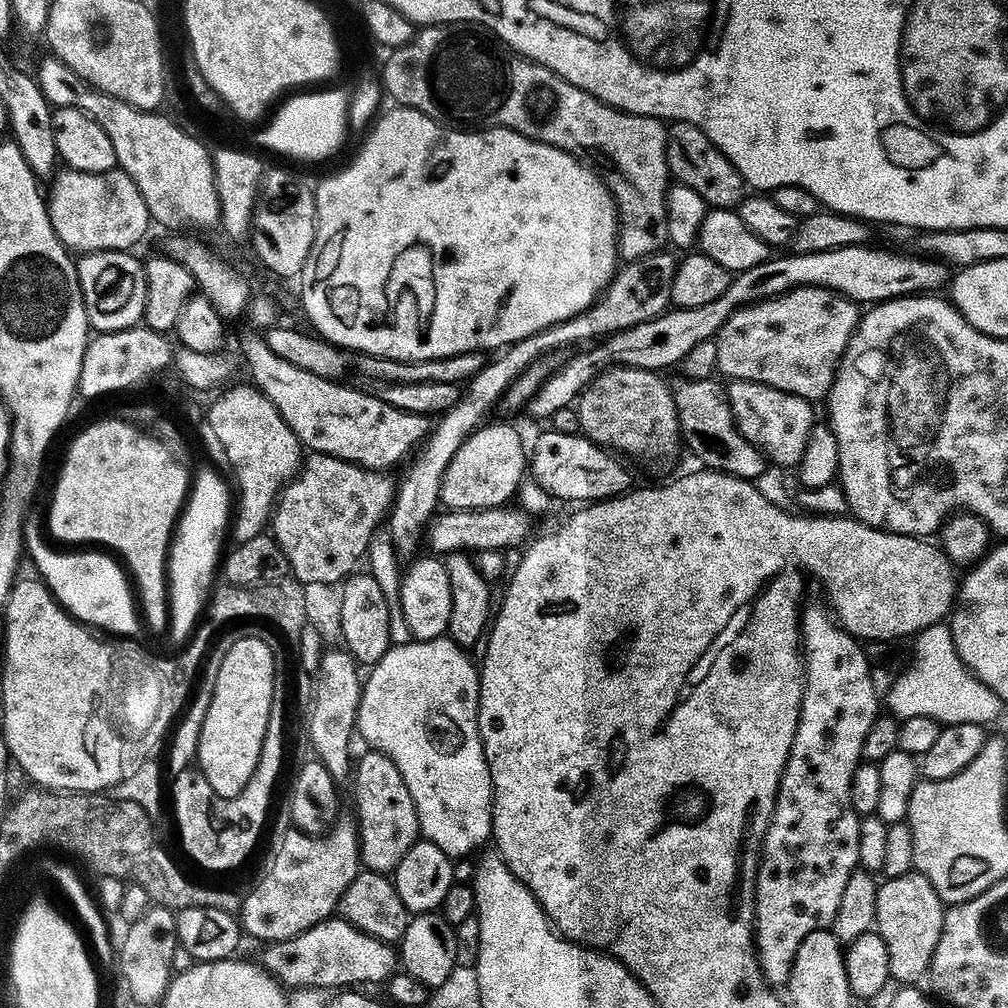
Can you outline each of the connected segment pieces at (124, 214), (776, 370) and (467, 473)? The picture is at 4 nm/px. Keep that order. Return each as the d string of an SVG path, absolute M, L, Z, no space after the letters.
M65 167L55 173L52 182L52 193L46 196L48 213L58 238L73 253L132 252L135 244L147 238L148 227L153 227L142 190L123 170L86 174Z
M795 288L784 296L742 308L732 313L716 336L719 375L728 376L729 381L749 380L765 384L809 402L827 401L832 393L832 383L836 381L836 371L860 325L861 315L861 305L829 288Z
M485 423L477 428L476 432L458 450L458 454L450 462L450 466L444 475L444 485L440 491L440 499L443 507L448 510L458 512L477 512L483 508L502 508L516 496L516 491L520 488L524 476L526 480L526 469L529 467L530 460L526 455L526 444L524 440L508 424Z

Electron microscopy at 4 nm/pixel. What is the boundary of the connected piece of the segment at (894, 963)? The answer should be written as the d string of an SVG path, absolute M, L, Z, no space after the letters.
M909 874L893 880L885 879L880 884L875 931L886 942L886 950L890 950L890 974L897 985L919 985L919 980L931 973L945 915L944 901L925 876Z

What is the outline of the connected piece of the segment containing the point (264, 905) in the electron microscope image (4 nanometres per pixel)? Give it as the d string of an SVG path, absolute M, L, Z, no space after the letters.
M337 823L332 831L322 836L308 836L305 832L291 830L284 836L280 849L276 852L276 861L272 869L264 876L264 881L242 900L242 911L238 919L243 931L248 932L256 940L268 940L269 945L280 944L283 940L292 940L301 936L323 920L333 919L334 913L339 909L340 899L344 891L358 878L362 871L360 858L360 834L355 823Z

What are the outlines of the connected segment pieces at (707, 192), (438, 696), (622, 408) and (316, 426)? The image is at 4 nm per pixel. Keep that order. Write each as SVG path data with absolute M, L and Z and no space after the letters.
M677 120L667 125L668 129L668 170L671 179L678 184L690 186L706 202L709 209L726 208L729 210L739 209L746 199L746 185L742 174L726 158L698 126L690 122Z
M451 638L439 640L416 640L412 644L397 643L382 658L380 664L371 669L372 677L367 677L360 694L360 718L358 736L368 743L367 747L374 752L381 752L394 766L398 766L398 774L402 774L402 782L406 782L406 790L410 790L410 798L414 798L414 806L418 810L420 835L427 843L438 846L446 855L459 858L471 852L479 853L484 843L492 840L492 771L486 762L484 740L480 736L480 668L471 660L469 653Z
M610 368L599 373L575 405L574 413L580 419L579 431L600 447L624 458L633 456L636 460L654 460L658 456L674 455L680 446L682 448L679 414L673 389L668 389L668 384L663 379L663 375L641 368Z
M263 335L246 337L238 348L243 355L247 374L249 372L252 375L251 383L259 388L266 398L270 398L270 402L274 402L286 426L294 430L301 445L309 453L333 456L339 460L357 464L359 468L368 468L371 472L387 473L392 470L388 468L394 467L395 464L402 463L403 465L409 459L408 454L412 448L419 449L430 435L429 417L398 410L380 399L379 395L367 396L356 388L347 388L347 383L318 378L318 374L310 374L310 370L298 370L298 366L290 366L286 358L278 358L278 354L270 350Z

